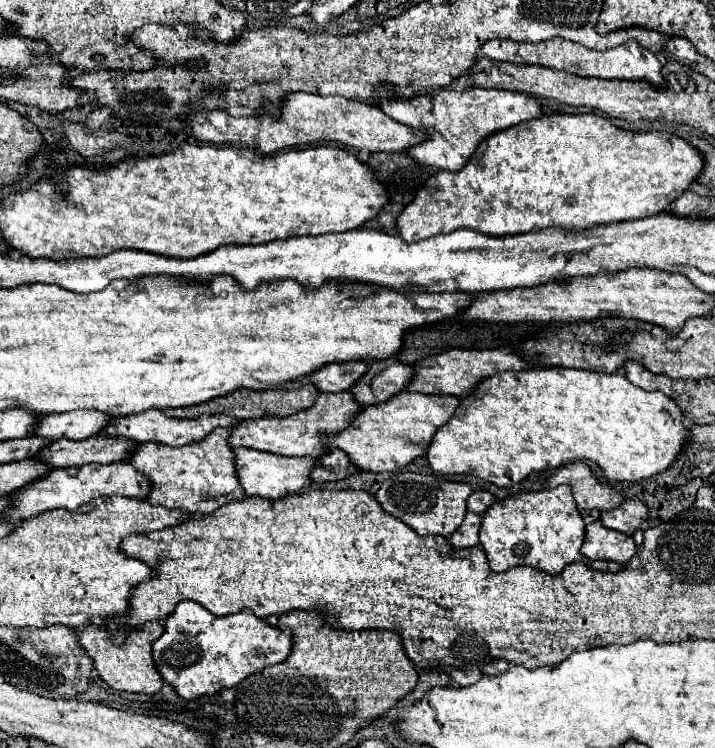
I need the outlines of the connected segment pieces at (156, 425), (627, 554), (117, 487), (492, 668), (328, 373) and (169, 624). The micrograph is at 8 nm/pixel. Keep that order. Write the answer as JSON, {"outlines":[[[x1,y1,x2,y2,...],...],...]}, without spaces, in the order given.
{"outlines":[[[149,409,149,411,139,413,139,415,115,417,111,421,111,425,107,425,103,435,115,435,115,437,123,435,123,437,135,439,139,443,155,441,155,443,163,443,163,445,169,445,169,447,183,447,183,445,191,445,191,443,203,441,203,437,207,437,215,427,235,427,239,423,241,423,239,419,227,417,227,415,201,415,197,419,171,419,159,409]],[[593,521,585,527,585,541,581,553,591,561,607,559,625,565,637,553,637,547,629,535,605,529,599,521]],[[89,463,81,467,67,467,67,469,55,469,55,473,49,473,47,477,11,493,9,497,15,499,15,509,9,509,7,521,25,521,33,515,65,507,65,509,77,509,83,503,89,503,97,497,109,497,109,495,121,495,121,497,135,497,135,499,147,499,153,483,147,479,147,475,133,469,131,463]],[[496,659,483,666,483,674,498,675,504,673,509,668,509,663,505,659]],[[351,361,351,363,331,363,317,369,311,375,311,381,325,393,341,393,351,389,369,369,365,361]],[[181,601,165,621,165,633,153,643,157,671,183,699,215,695,239,685,247,675,287,661,293,647,289,629,271,627,251,611,217,617,195,601]]]}

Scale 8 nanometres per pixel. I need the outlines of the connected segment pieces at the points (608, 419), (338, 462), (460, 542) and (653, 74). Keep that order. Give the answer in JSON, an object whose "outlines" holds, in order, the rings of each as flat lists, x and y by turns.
{"outlines":[[[549,367,549,369,527,369,527,371,505,371,505,373,497,373,485,381,479,383,479,387,475,389,473,395,465,397,457,409,455,419,451,419,447,425,443,425,435,435,431,445,427,447,427,461,429,467,435,473,441,475,475,475,479,479,485,479,489,483,495,483,497,487,511,487,515,483,521,483,531,471,545,471,545,469,555,469,561,467,565,463,571,461,593,461,601,475,607,483,623,483,623,481,633,481,639,483,643,479,649,479,653,475,659,475,663,471,669,469,669,465,677,459,677,455,683,451,683,447,691,441,687,429,683,427,683,411,679,409,679,405,675,405,675,401,671,401,665,393,661,391,643,391,641,387,635,387,625,375,621,373,591,373,591,371,583,371,583,369,563,369,563,367]],[[331,449,327,451,327,455,317,459,317,465,311,471,311,479,315,483,339,481,339,479,347,479,357,471,359,469,349,461,349,457,341,449]],[[467,513,459,529,449,537,449,543,453,545,453,549,479,545,479,527,481,527,481,517,475,513]],[[553,37,549,41,539,41,539,43,517,43,509,39,497,39,497,41,487,41,479,49,481,55,491,57,495,61,509,61,509,63,519,63,519,65,543,65,551,69,563,69,573,75,583,75,583,77,599,77,599,79,647,79,653,85,661,85,661,61,657,59,655,53,649,49,641,47,637,41,627,41,621,43,619,47,613,47,609,51,593,51,587,49,585,45,571,43,561,37]]]}

